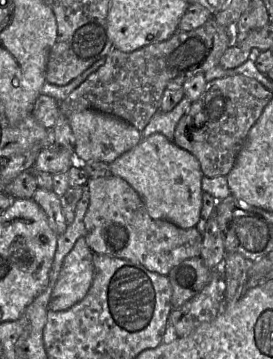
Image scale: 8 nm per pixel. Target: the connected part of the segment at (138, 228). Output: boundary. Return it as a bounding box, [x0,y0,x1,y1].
[84,175,203,275]

